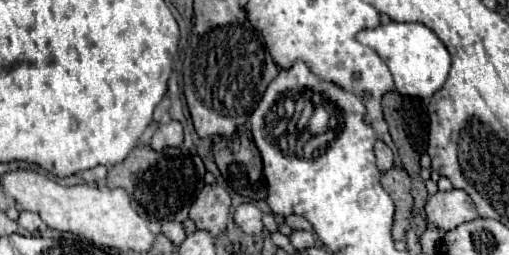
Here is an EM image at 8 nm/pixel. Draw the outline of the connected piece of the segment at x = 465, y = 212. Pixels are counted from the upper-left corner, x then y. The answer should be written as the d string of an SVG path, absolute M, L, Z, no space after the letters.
M447 190L433 194L425 204L427 220L441 232L453 230L463 222L475 220L477 210L471 196L463 190Z

